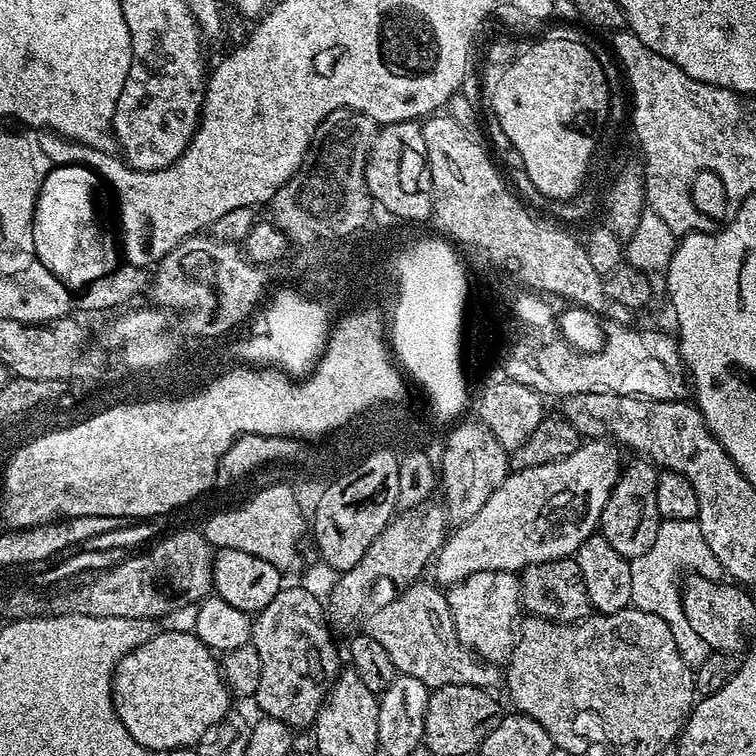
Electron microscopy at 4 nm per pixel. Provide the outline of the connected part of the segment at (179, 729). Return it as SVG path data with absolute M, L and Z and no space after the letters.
M192 630L157 631L154 638L142 642L130 654L118 662L112 675L112 701L122 726L130 730L134 742L146 746L154 754L170 754L175 748L191 748L214 727L222 717L228 715L230 689L224 682L215 651L208 648Z

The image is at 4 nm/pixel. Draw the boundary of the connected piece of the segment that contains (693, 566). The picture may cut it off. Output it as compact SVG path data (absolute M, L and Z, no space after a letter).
M661 520L660 529L658 530L658 538L654 538L654 546L650 546L650 550L646 550L646 554L636 556L630 561L630 590L632 591L633 601L679 601L681 585L678 581L682 576L680 568L688 568L684 570L712 570L708 568L713 568L716 570L720 568L720 563L718 562L718 558L714 558L710 546L706 546L706 542L702 538L702 530L695 520Z

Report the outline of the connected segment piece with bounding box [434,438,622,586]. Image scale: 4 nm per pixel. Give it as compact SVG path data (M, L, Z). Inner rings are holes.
M604 438L581 443L578 450L558 461L535 464L529 469L509 471L508 477L486 498L486 506L451 529L436 554L435 583L451 586L470 574L486 570L519 573L538 562L563 560L597 531L600 508L584 508L584 487L600 502L608 499L620 477L621 449Z

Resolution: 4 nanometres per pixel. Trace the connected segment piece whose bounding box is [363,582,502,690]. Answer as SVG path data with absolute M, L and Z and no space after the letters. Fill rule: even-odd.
M424 583L407 585L397 600L382 605L377 612L369 611L363 621L363 631L390 654L390 662L394 662L399 675L418 678L430 690L451 684L495 689L495 684L502 680L501 669L485 663L461 642L454 630L447 595L435 583Z

